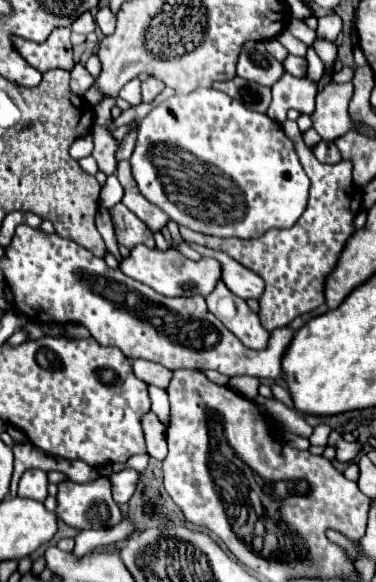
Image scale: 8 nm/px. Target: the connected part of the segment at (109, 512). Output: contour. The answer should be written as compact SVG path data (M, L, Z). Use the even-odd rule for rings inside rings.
M103 476L89 484L61 482L57 502L57 516L77 530L111 528L123 520L117 502L109 494L109 482Z

